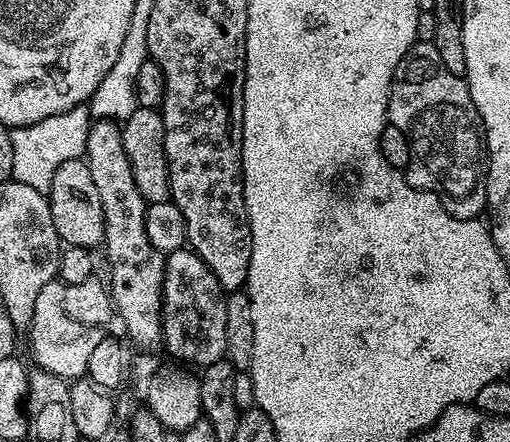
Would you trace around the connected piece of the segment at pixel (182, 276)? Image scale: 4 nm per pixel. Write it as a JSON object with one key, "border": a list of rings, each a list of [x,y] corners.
{"border":[[[184,246],[165,256],[165,274],[163,275],[163,342],[162,347],[172,356],[172,361],[183,366],[194,366],[199,370],[209,367],[213,362],[227,355],[225,346],[225,306],[227,296],[217,282],[213,270],[201,262],[201,258],[190,247]]]}

